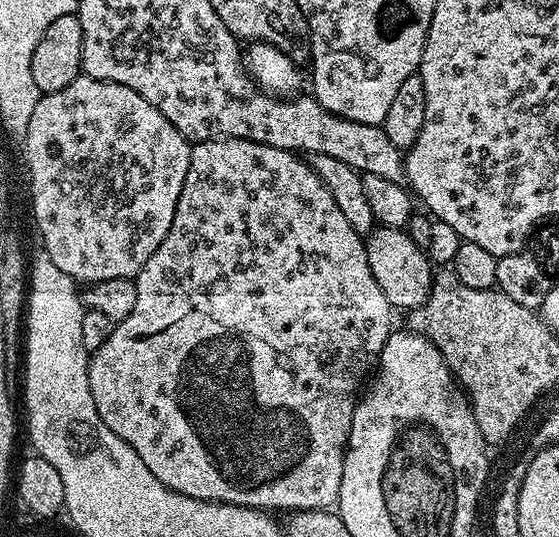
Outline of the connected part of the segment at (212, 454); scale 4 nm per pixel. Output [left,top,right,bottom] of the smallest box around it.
[89,136,391,511]

